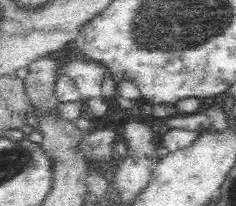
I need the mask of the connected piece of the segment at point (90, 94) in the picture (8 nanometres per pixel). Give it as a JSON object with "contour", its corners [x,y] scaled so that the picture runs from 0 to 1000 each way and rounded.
{"contour":[[[297,291],[246,325],[237,374],[280,369],[305,383],[339,471],[415,481],[445,340],[432,311],[381,291]]]}

